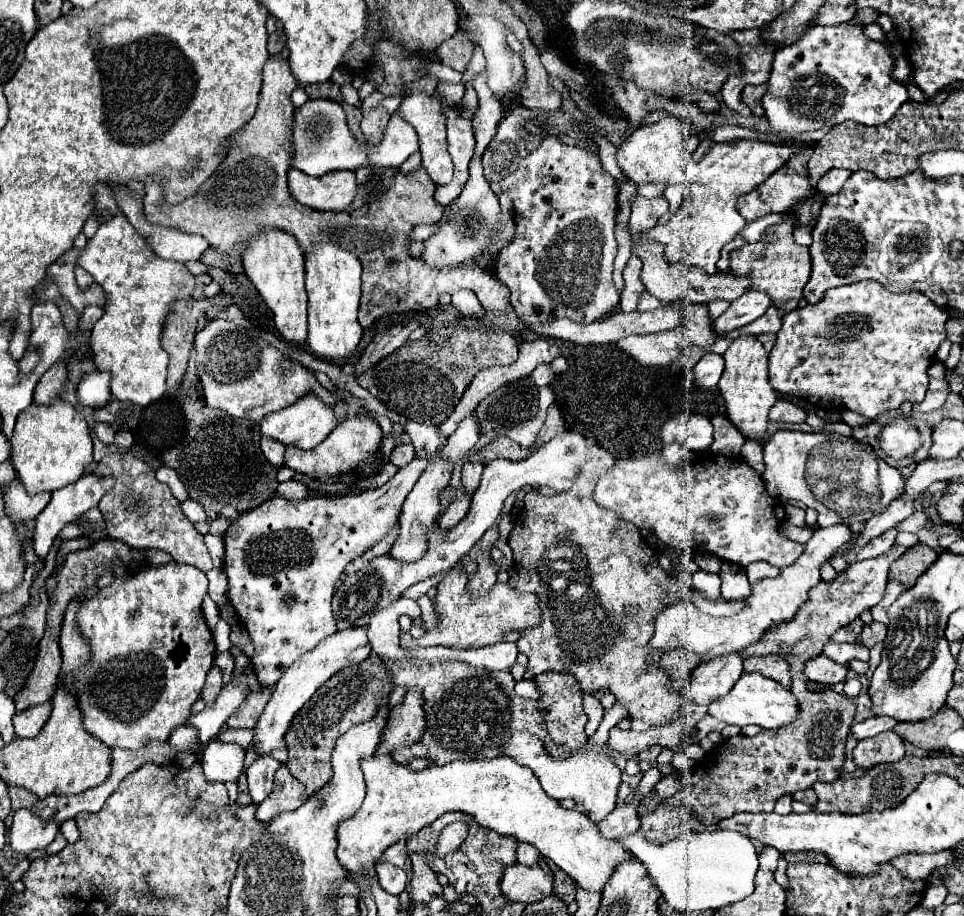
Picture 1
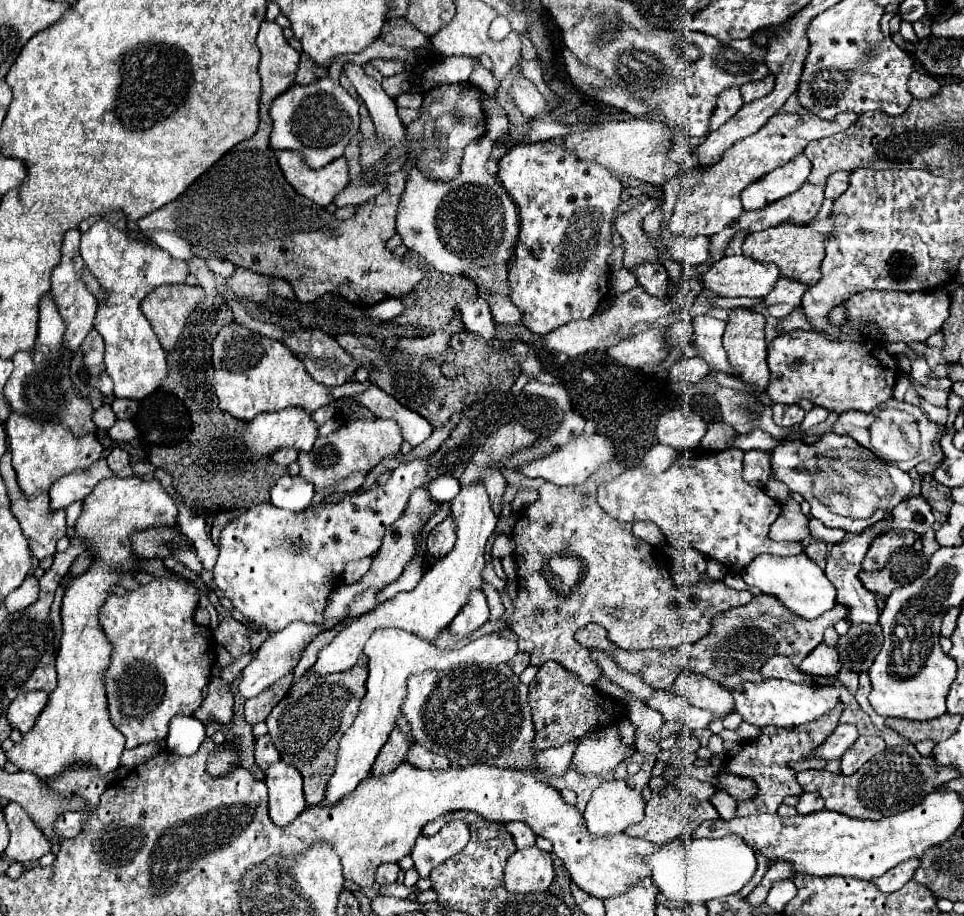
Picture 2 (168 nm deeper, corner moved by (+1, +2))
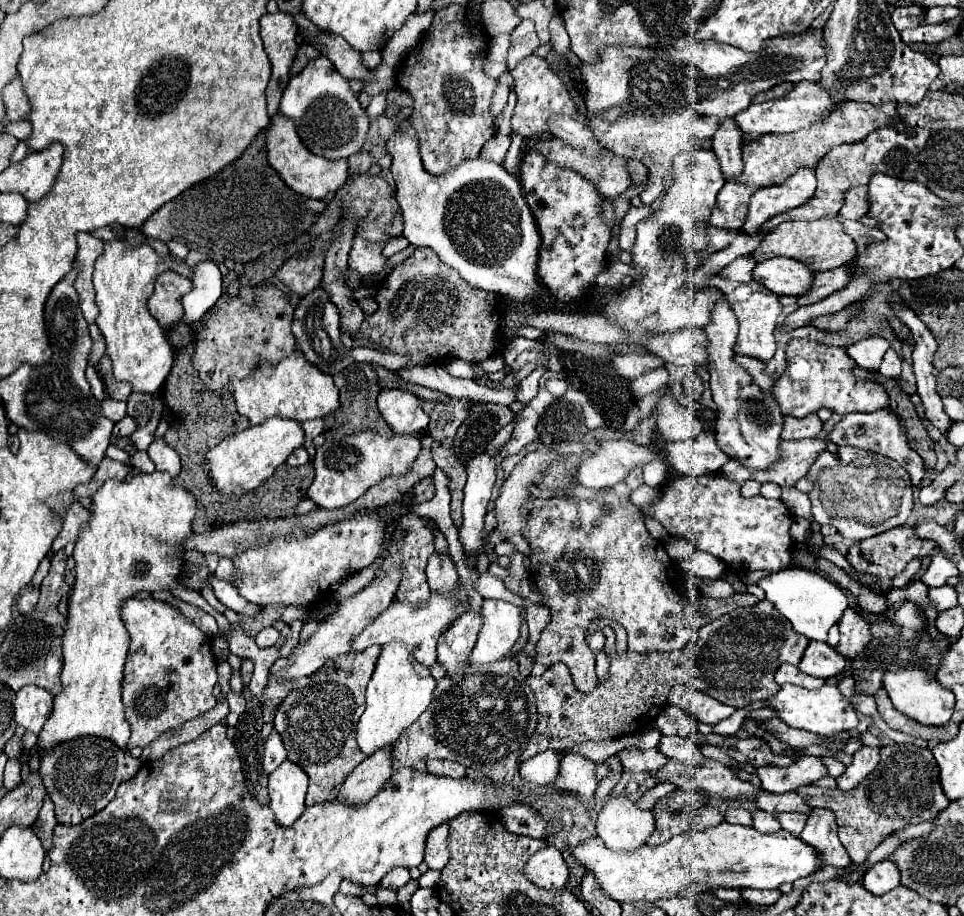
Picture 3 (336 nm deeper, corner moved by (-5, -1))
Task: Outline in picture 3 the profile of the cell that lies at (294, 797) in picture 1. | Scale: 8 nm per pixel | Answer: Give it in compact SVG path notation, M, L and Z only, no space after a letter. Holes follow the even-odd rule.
M285 760L269 774L269 800L279 826L291 826L303 814L305 792L307 776L291 760Z

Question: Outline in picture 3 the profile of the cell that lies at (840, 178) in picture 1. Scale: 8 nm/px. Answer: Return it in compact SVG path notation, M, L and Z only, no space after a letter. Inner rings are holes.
M859 186L859 188L851 188L845 194L845 204L839 210L841 218L849 218L849 220L859 220L867 214L869 210L869 196L867 196L867 186Z

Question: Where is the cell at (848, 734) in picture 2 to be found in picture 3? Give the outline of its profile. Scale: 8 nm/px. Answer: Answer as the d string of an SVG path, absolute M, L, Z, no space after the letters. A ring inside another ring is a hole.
M807 756L795 760L787 768L779 768L779 766L757 768L757 774L763 782L763 790L771 794L785 794L785 792L797 792L799 786L817 782L827 774L827 768L821 762L821 758Z

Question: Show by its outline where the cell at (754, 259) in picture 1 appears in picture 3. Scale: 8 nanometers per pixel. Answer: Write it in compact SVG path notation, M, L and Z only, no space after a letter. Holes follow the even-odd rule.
M821 218L821 220L813 220L813 222L805 222L805 220L797 220L797 222L781 222L777 224L771 232L765 234L761 246L753 252L753 258L757 262L763 262L767 258L775 258L775 256L789 256L801 262L807 262L815 272L823 272L823 270L833 270L837 266L843 266L847 262L851 262L857 254L857 244L855 240L843 230L843 224L837 218Z

